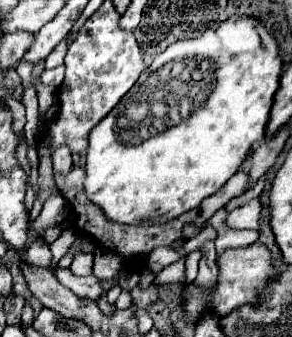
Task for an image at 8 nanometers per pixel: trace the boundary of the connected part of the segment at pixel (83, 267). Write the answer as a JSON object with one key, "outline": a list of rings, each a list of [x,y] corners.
{"outline":[[[76,251],[74,253],[74,259],[72,259],[72,265],[70,265],[70,271],[74,275],[88,275],[88,273],[92,273],[92,265],[94,265],[92,253]]]}

